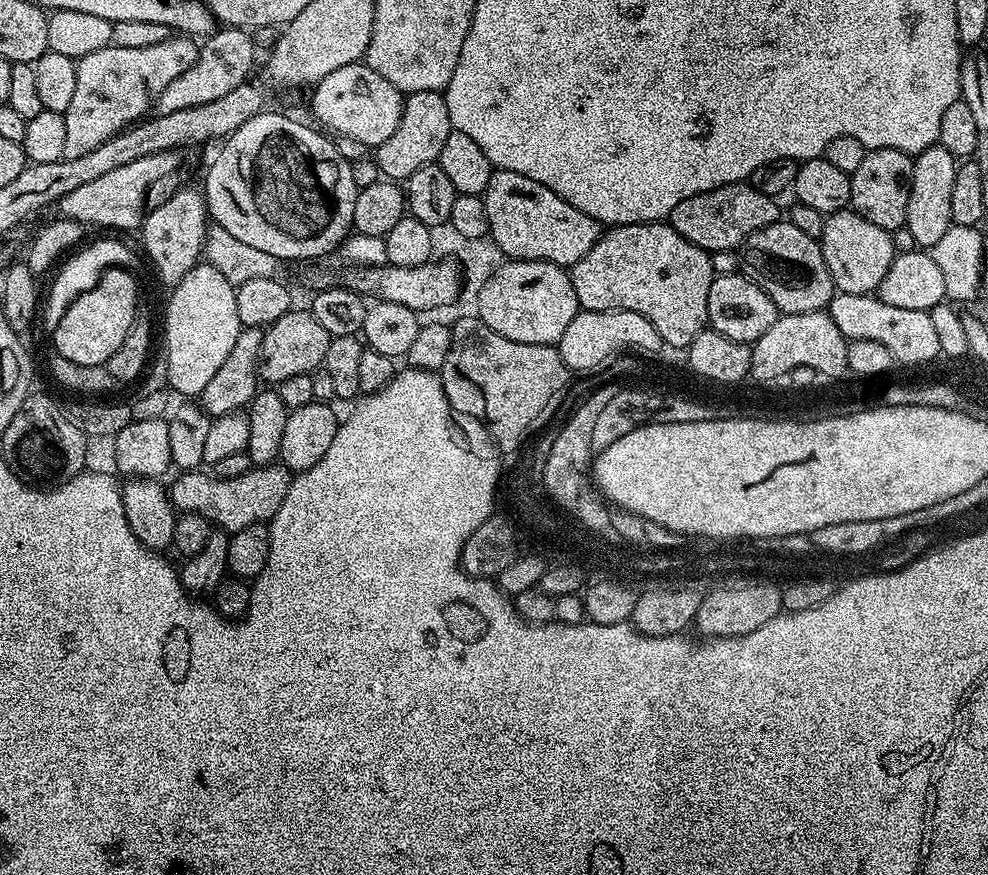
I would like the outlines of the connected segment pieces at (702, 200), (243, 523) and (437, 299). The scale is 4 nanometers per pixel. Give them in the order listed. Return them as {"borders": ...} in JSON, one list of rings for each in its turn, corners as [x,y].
{"borders":[[[[751,182],[727,184],[714,190],[706,190],[702,194],[694,194],[694,198],[682,198],[678,206],[674,206],[670,223],[686,242],[694,242],[694,246],[711,254],[718,250],[736,250],[743,245],[750,234],[759,228],[765,228],[781,219],[782,208],[775,199],[766,194],[758,194]]],[[[279,462],[253,466],[246,470],[246,474],[238,474],[238,478],[225,480],[220,480],[204,470],[184,470],[179,475],[170,484],[172,506],[177,513],[198,514],[206,518],[209,525],[229,534],[246,530],[255,524],[267,525],[272,521],[282,502],[286,502],[286,493],[290,490],[293,478],[293,473]]],[[[433,258],[422,266],[394,266],[385,263],[362,273],[355,284],[361,293],[370,292],[376,300],[402,302],[402,306],[410,306],[410,310],[417,313],[433,310],[434,306],[454,303],[462,287],[461,267],[452,258]]]]}

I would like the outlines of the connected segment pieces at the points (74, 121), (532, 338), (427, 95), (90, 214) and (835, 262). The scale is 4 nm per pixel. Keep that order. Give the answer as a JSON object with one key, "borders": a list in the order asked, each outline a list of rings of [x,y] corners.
{"borders":[[[[176,34],[154,46],[111,43],[102,50],[94,50],[94,54],[81,56],[76,61],[78,86],[74,86],[74,99],[63,112],[66,122],[64,159],[82,158],[82,154],[90,154],[90,150],[145,119],[153,111],[154,98],[160,96],[174,78],[190,70],[199,53],[195,39]]],[[[508,260],[481,288],[479,320],[510,342],[559,345],[566,326],[581,311],[569,269],[545,260]]],[[[418,90],[407,93],[404,96],[404,109],[398,122],[398,130],[394,130],[394,134],[390,134],[390,138],[386,138],[386,142],[382,142],[374,152],[381,177],[393,182],[406,182],[410,174],[414,174],[414,170],[437,163],[442,154],[442,145],[453,130],[443,91]]],[[[173,150],[126,162],[126,166],[118,166],[110,170],[110,174],[94,178],[94,182],[86,182],[86,186],[70,190],[70,194],[58,201],[59,215],[82,226],[93,224],[96,228],[117,228],[120,232],[128,232],[136,227],[139,229],[149,213],[162,207],[181,191],[180,183],[184,180],[184,156],[183,151]]],[[[851,210],[827,213],[818,243],[822,258],[826,258],[835,291],[855,296],[875,293],[882,278],[886,278],[886,270],[890,270],[892,259],[897,256],[891,232],[882,230],[882,226],[874,226],[874,222],[866,222],[862,214]]]]}

